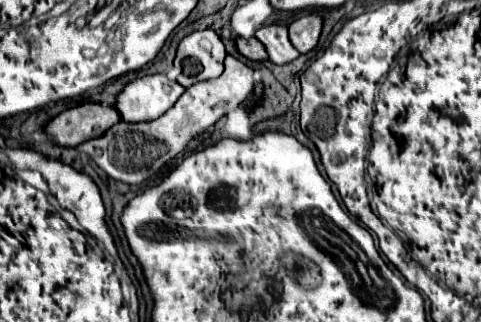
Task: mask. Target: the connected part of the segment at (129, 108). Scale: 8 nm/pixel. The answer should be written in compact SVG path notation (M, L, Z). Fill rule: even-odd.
M166 74L144 76L132 80L116 100L116 108L124 122L144 122L156 120L168 112L178 98L184 94L184 86L170 80Z

